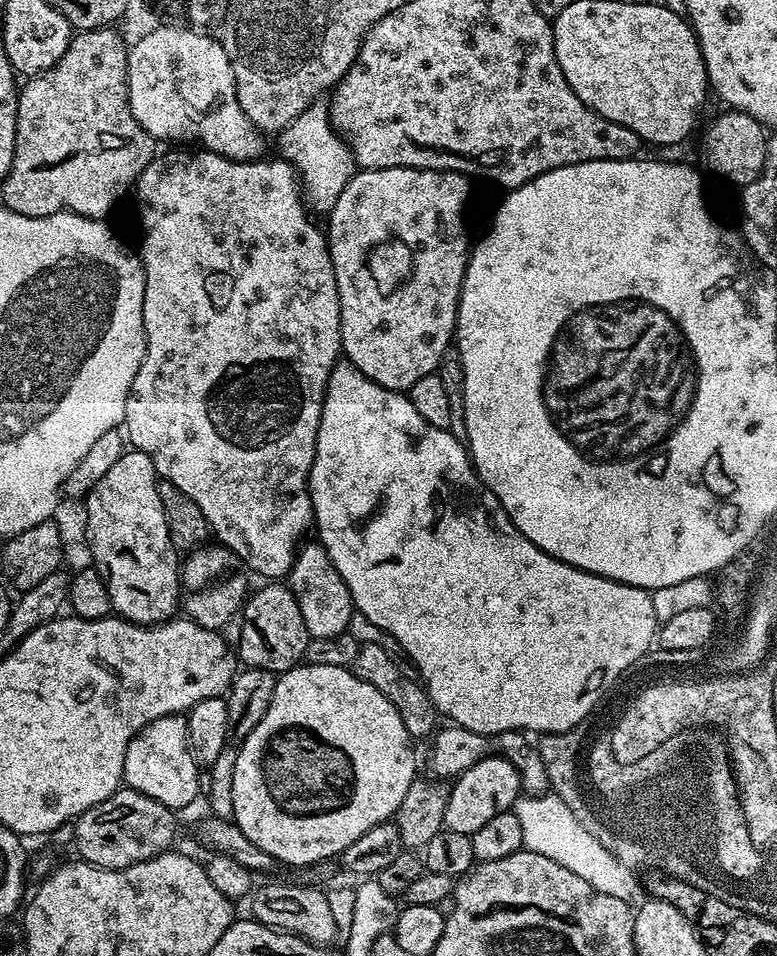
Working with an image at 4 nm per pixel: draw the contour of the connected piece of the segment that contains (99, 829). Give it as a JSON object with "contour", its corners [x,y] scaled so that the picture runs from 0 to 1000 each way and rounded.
{"contour":[[[160,822],[98,855],[95,879],[98,889],[107,903],[131,909],[160,909],[178,902],[192,900],[223,886],[227,872],[225,848],[183,831]]]}

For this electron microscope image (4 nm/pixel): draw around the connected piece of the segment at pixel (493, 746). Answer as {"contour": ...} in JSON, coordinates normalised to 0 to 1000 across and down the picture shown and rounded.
{"contour":[[[578,756],[571,760],[568,760],[553,774],[556,779],[551,782],[552,813],[577,818],[605,801],[610,801],[610,797],[615,797],[622,791],[642,789],[651,792],[667,805],[669,823],[678,832],[694,833],[707,827],[703,802],[699,801],[691,783],[685,778],[680,779],[681,771],[676,767],[644,766],[640,770],[618,770],[614,766],[591,762],[588,757]]]}

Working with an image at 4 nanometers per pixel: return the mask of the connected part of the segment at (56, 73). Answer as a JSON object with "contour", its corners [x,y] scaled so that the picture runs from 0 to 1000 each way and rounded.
{"contour":[[[148,28],[138,29],[115,29],[103,31],[94,37],[90,48],[85,52],[85,56],[80,56],[80,61],[75,61],[75,65],[64,73],[59,73],[53,79],[42,79],[35,85],[36,88],[24,93],[23,104],[21,107],[21,160],[18,161],[18,169],[15,176],[10,179],[10,183],[4,185],[5,192],[5,213],[4,217],[12,222],[22,222],[23,224],[33,224],[35,226],[63,226],[71,222],[89,221],[99,222],[103,226],[116,226],[120,228],[138,227],[138,222],[158,207],[166,204],[167,198],[174,194],[175,187],[183,182],[183,178],[188,178],[188,174],[202,162],[202,152],[194,140],[178,130],[169,118],[167,107],[165,106],[163,92],[163,61],[166,47],[160,46],[157,39],[149,35]]]}

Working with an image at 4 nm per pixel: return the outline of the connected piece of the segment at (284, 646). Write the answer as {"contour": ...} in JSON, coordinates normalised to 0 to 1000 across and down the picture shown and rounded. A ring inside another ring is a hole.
{"contour":[[[345,609],[338,613],[341,615],[332,616],[329,620],[326,618],[315,627],[309,644],[311,667],[306,686],[320,699],[336,699],[354,705],[371,703],[391,690],[399,668],[394,651],[389,651],[389,638],[384,638],[378,621],[364,610]]]}

